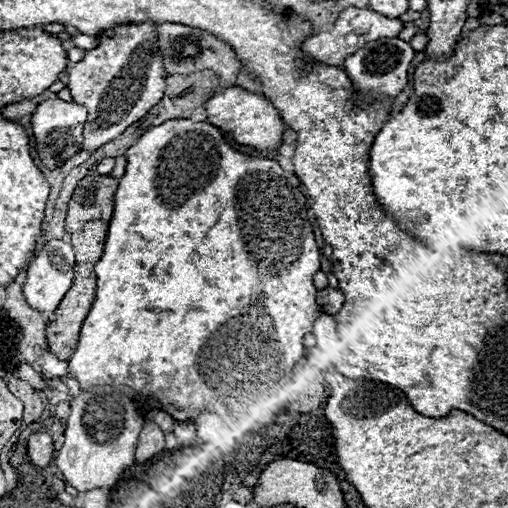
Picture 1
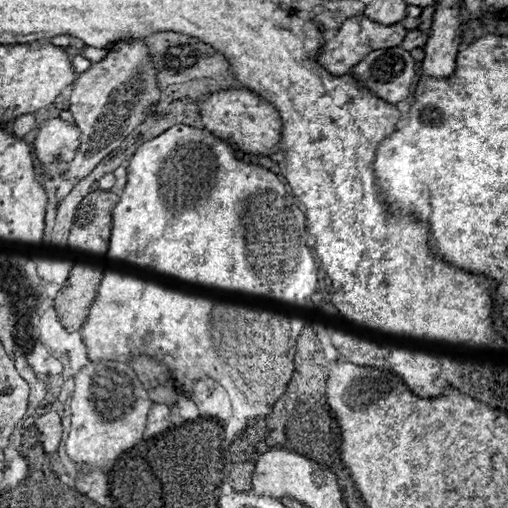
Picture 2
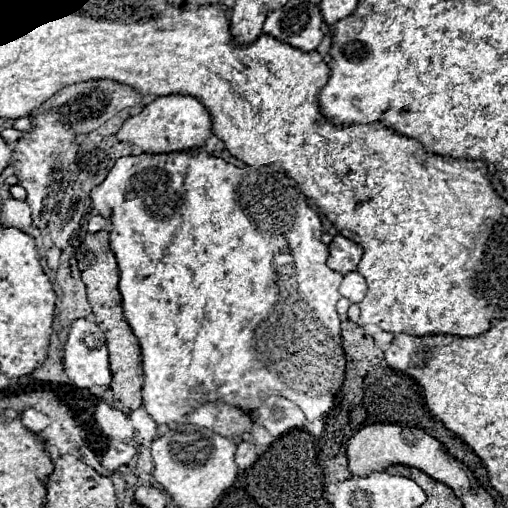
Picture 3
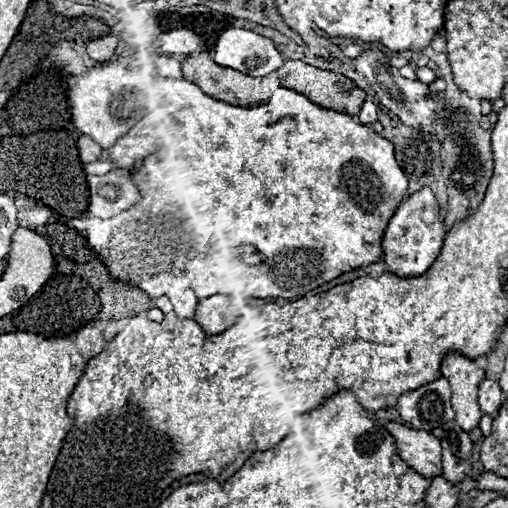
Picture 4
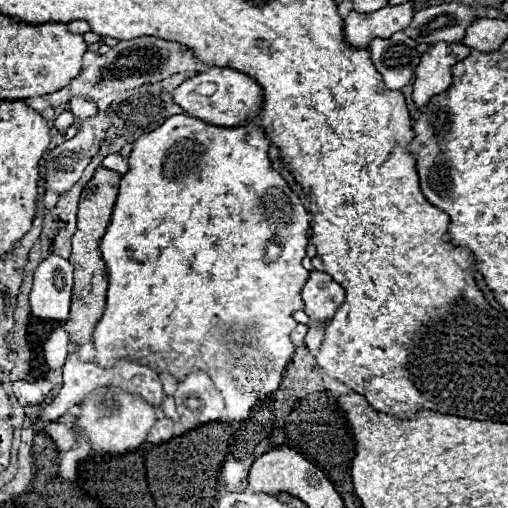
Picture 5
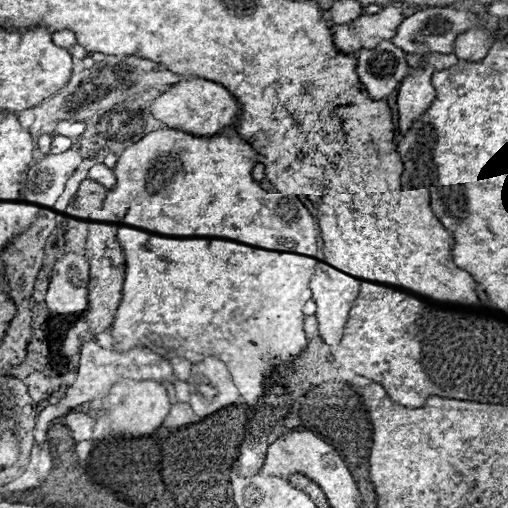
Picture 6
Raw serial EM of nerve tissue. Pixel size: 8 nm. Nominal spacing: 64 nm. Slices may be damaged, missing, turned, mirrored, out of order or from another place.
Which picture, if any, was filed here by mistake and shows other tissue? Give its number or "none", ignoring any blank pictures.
none

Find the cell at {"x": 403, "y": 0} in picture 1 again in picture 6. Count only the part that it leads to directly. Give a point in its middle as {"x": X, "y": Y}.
{"x": 344, "y": 10}

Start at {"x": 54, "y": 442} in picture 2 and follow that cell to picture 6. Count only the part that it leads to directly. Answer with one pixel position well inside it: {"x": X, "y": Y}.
{"x": 82, "y": 426}

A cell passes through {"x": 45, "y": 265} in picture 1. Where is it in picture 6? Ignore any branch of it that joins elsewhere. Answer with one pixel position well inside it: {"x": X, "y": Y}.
{"x": 68, "y": 289}

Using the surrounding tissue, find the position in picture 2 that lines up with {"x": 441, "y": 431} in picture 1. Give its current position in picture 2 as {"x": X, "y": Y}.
{"x": 440, "y": 417}

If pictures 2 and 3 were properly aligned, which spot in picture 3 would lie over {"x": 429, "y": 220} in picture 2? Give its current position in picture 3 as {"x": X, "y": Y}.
{"x": 407, "y": 137}

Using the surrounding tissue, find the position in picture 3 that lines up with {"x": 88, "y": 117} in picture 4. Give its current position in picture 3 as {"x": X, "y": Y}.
{"x": 220, "y": 471}

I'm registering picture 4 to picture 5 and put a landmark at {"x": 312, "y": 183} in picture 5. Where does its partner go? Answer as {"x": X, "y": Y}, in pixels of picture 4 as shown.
{"x": 318, "y": 306}

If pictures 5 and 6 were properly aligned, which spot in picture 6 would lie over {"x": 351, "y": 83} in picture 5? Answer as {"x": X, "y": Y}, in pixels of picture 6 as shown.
{"x": 335, "y": 95}

